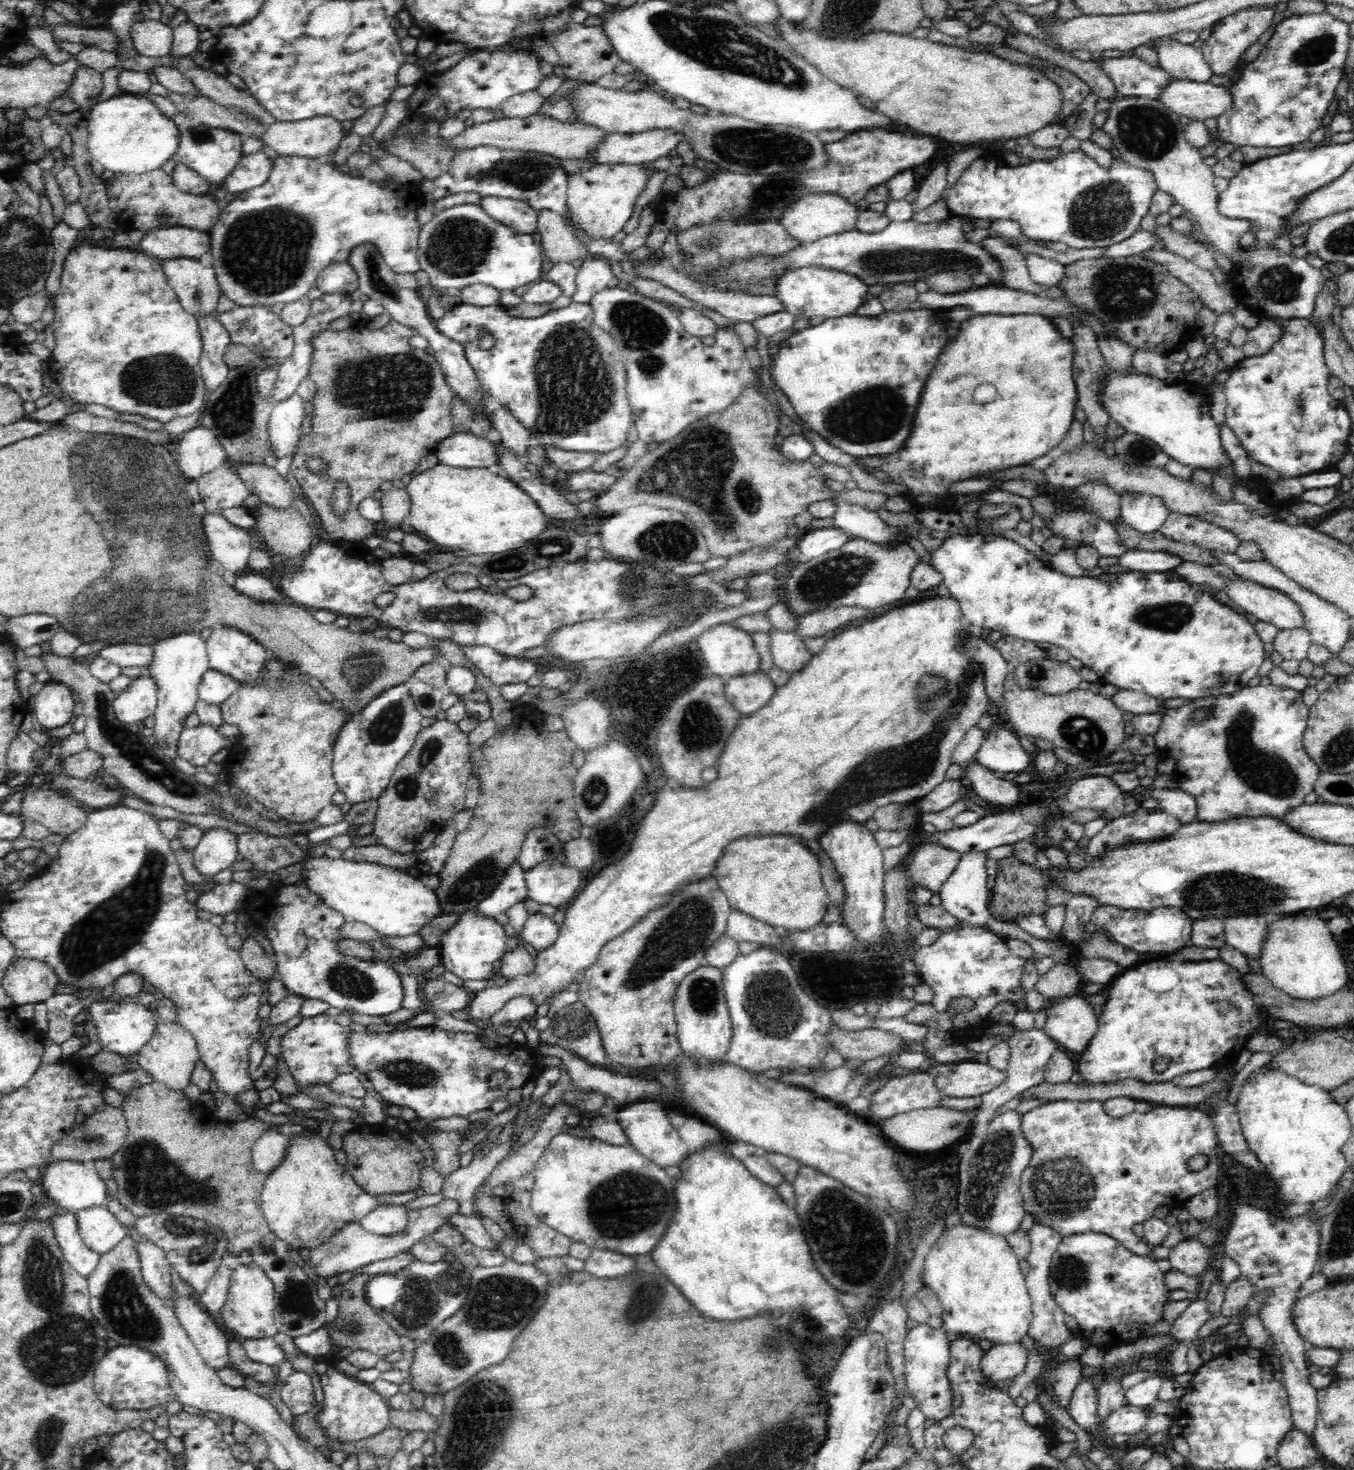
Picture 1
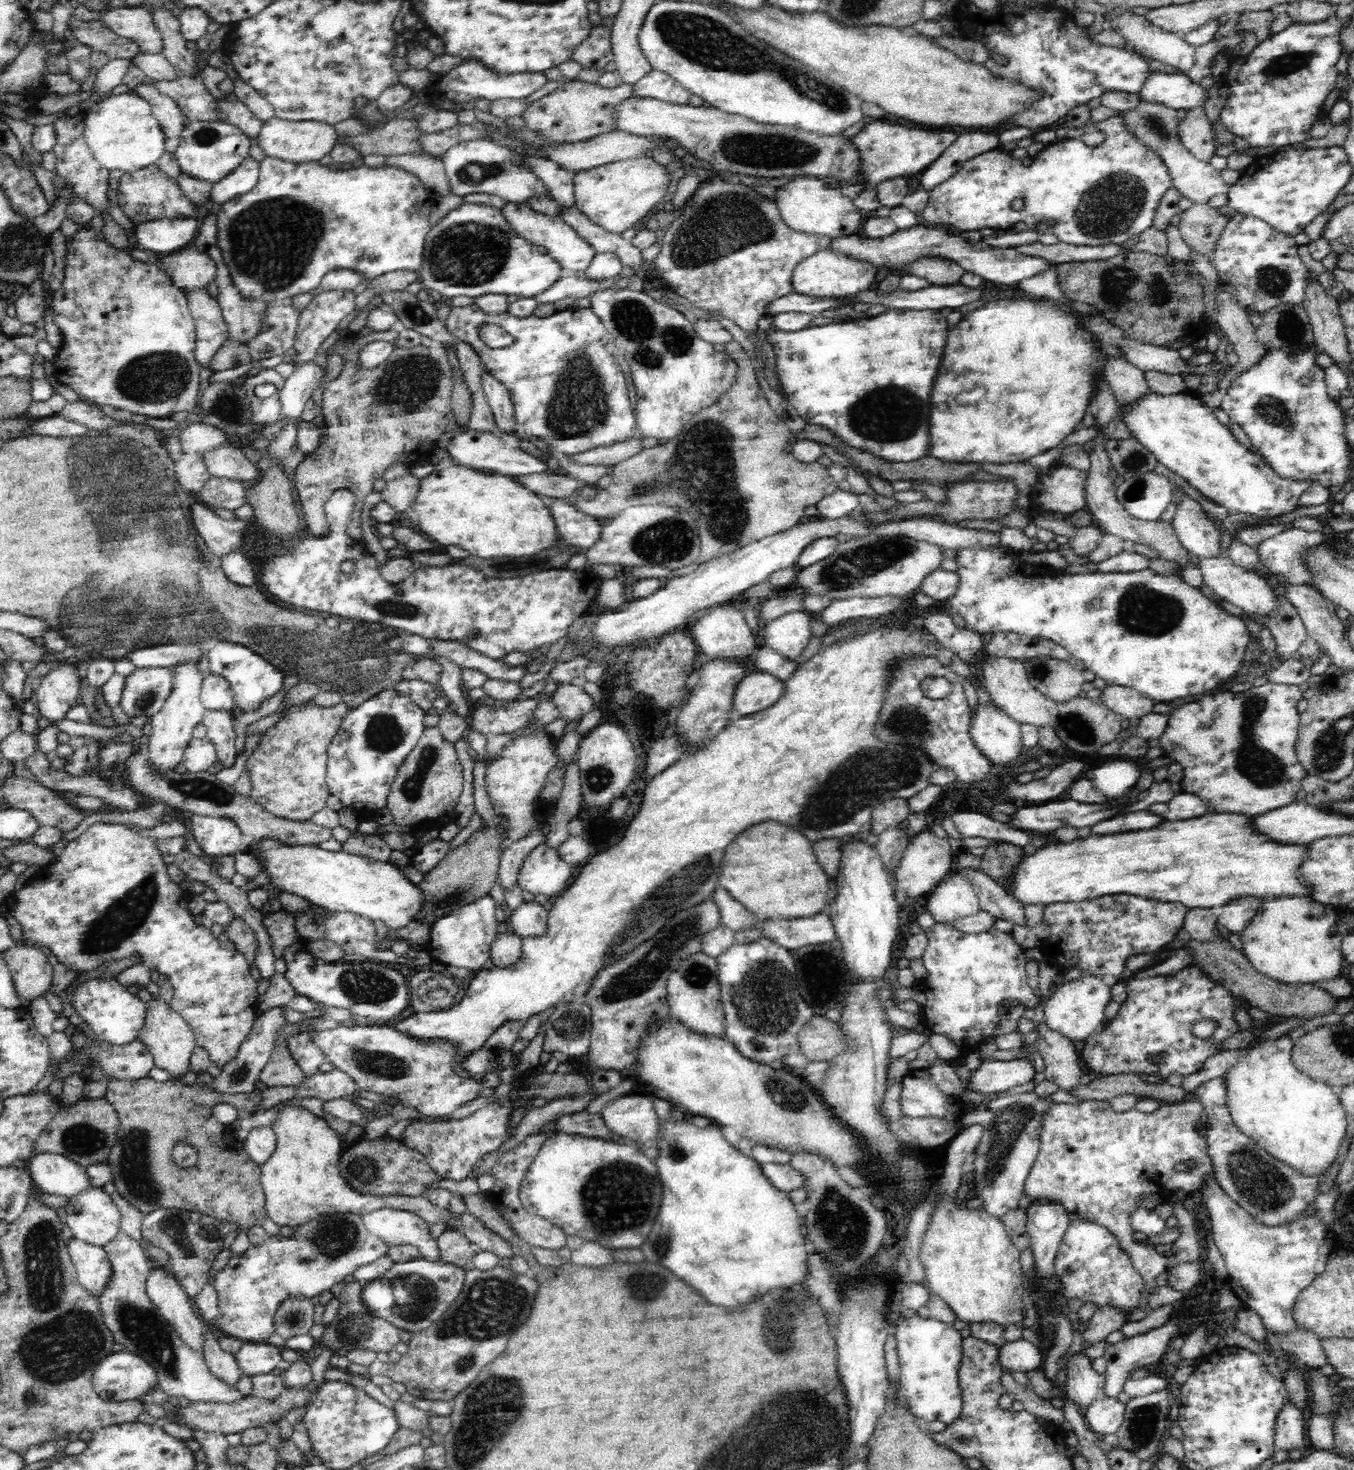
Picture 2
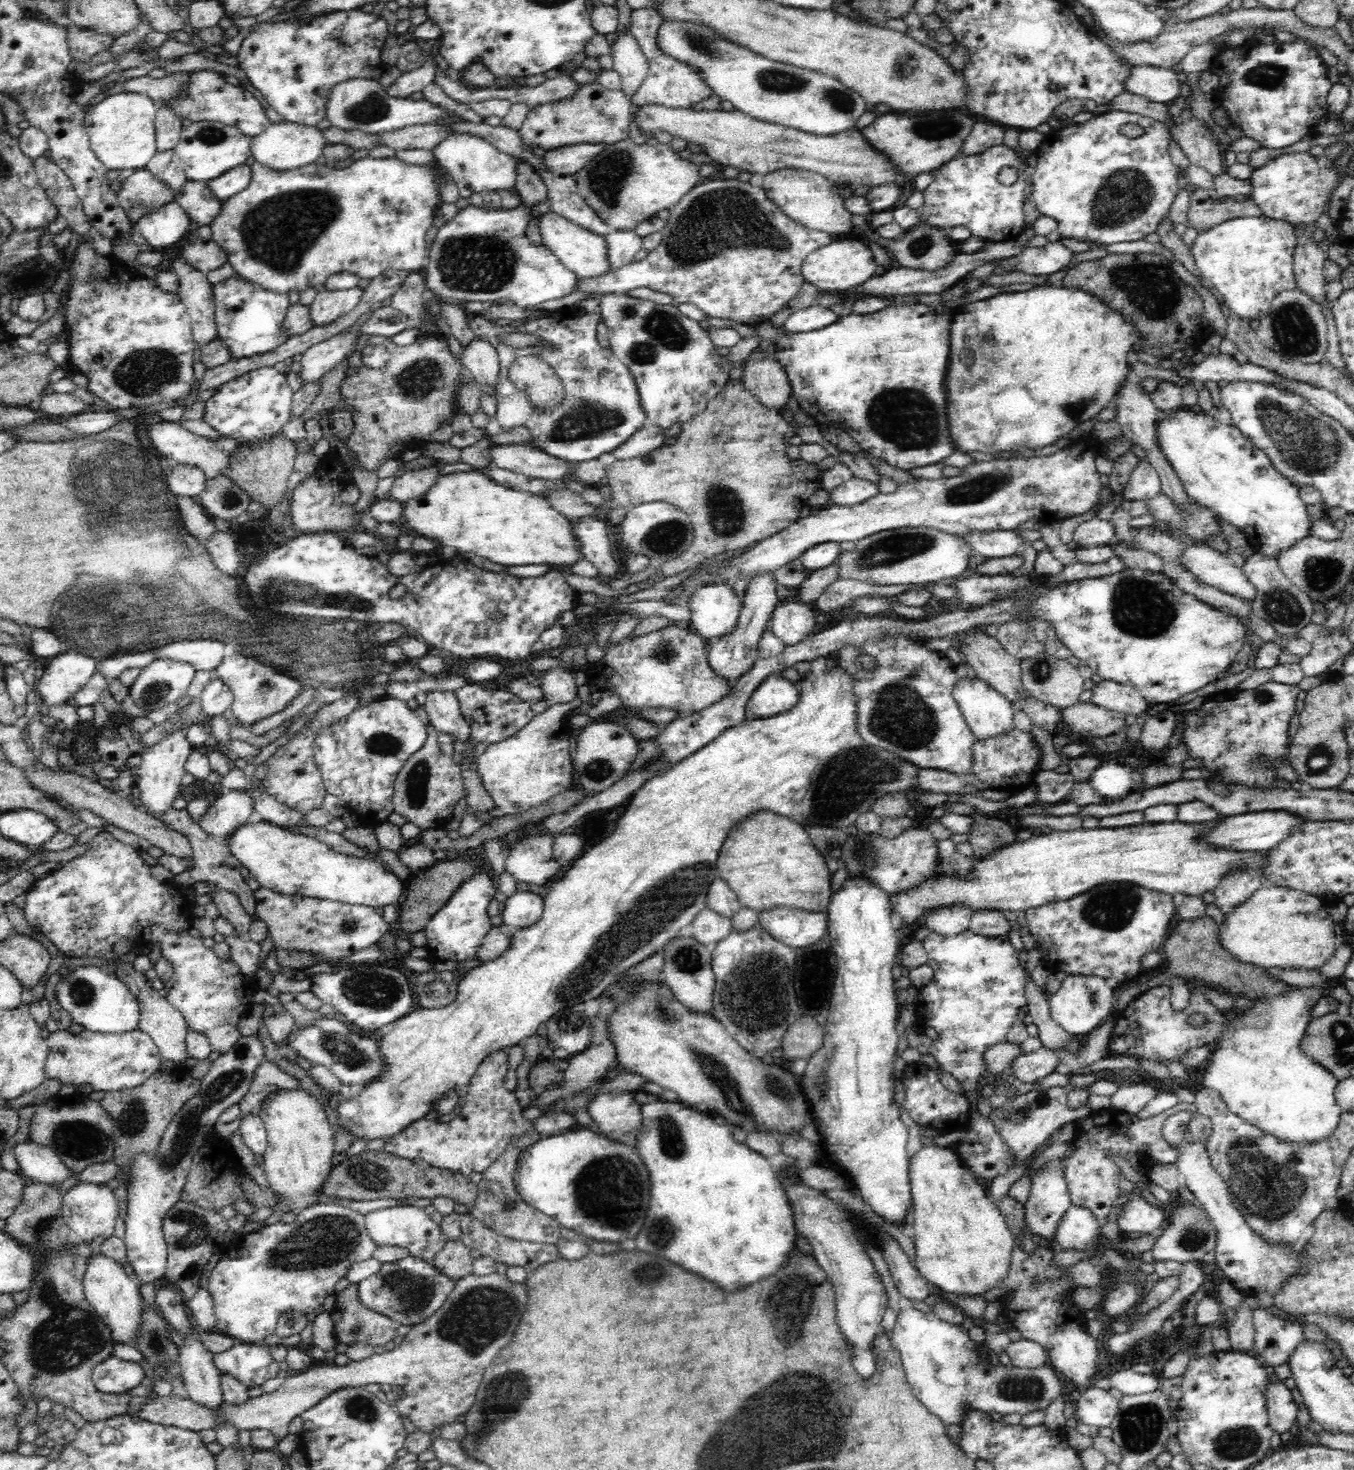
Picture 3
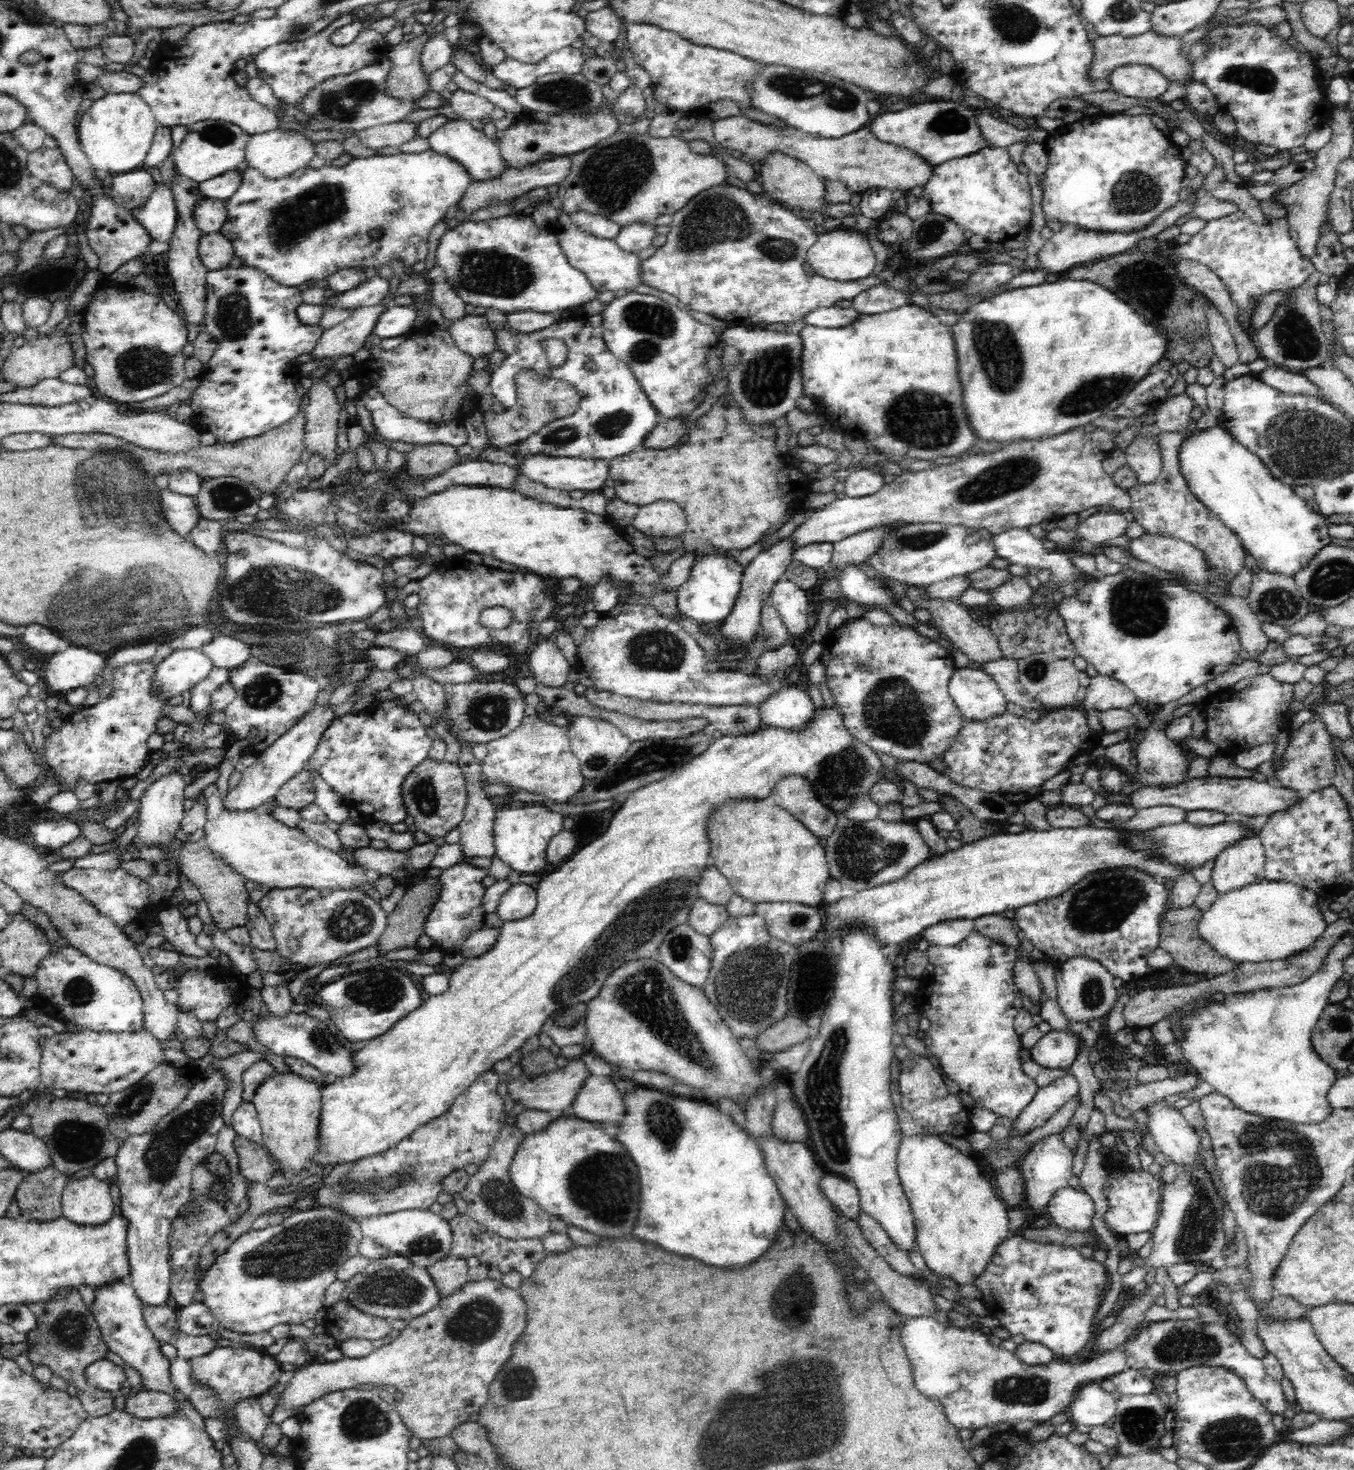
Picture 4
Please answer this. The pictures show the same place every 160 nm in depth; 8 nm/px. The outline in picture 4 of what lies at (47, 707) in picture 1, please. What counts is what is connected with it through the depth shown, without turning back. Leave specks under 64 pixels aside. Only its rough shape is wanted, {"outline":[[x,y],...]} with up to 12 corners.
{"outline":[[63,646],[41,670],[50,693],[93,685],[100,651]]}

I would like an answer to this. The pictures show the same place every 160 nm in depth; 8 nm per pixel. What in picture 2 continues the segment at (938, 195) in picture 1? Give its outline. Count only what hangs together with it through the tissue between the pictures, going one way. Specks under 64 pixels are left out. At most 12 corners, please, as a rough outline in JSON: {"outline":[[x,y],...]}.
{"outline":[[962,131],[922,171],[930,193],[965,162],[999,147],[998,132]]}

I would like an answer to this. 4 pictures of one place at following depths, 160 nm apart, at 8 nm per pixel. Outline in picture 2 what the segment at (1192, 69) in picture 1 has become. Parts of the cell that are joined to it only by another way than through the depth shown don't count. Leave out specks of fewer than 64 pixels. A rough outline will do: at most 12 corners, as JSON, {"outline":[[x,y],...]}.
{"outline":[[1116,6],[1112,26],[1144,55],[1187,75],[1195,46]]}

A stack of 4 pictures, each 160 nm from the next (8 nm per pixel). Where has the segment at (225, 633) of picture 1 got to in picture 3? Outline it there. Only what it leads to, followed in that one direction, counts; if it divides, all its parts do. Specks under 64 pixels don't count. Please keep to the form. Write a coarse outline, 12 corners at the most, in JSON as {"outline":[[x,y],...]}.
{"outline":[[229,651],[214,671],[240,724],[286,708],[300,679]]}

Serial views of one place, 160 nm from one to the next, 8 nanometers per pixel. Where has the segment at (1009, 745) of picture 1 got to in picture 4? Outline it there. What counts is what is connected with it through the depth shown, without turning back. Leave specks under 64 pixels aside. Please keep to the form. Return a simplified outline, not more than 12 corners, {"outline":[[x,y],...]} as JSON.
{"outline":[[957,669],[949,695],[962,718],[992,718],[1008,701],[982,669]]}

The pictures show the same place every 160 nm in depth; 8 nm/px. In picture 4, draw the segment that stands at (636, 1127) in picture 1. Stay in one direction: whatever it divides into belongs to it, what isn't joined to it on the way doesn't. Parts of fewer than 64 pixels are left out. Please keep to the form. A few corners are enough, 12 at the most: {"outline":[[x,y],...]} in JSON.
{"outline":[[591,1075],[575,1095],[572,1116],[614,1125],[626,1110],[607,1076]]}

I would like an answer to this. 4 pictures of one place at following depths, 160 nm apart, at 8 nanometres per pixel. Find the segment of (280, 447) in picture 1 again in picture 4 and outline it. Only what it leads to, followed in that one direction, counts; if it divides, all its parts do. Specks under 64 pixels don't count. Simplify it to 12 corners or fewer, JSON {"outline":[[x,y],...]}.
{"outline":[[379,303],[350,309],[347,320],[322,333],[313,360],[348,356],[364,347]]}

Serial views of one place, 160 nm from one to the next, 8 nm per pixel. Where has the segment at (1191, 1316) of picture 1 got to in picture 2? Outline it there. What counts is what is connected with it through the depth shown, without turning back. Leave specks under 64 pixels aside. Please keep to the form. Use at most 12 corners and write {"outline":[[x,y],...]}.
{"outline":[[1184,1318],[1106,1342],[1105,1396],[1118,1398],[1130,1373],[1158,1363]]}

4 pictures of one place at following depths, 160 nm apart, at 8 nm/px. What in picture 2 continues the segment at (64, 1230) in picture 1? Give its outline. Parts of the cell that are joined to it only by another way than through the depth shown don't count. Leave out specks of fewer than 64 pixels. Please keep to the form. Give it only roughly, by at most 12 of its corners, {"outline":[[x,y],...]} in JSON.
{"outline":[[67,1241],[78,1281],[96,1298],[113,1277],[103,1246]]}

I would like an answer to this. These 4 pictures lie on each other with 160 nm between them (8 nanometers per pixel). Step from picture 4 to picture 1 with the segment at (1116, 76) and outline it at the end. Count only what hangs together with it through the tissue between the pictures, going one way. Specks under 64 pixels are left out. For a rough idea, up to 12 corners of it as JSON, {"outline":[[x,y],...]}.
{"outline":[[1174,79],[1159,102],[1204,123],[1230,110],[1229,88]]}

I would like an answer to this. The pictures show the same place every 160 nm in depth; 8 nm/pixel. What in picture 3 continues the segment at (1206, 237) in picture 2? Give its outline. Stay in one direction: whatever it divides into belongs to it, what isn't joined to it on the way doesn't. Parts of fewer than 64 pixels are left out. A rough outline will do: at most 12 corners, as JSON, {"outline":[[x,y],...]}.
{"outline":[[1197,186],[1187,226],[1197,234],[1232,218],[1263,216],[1252,199],[1209,199]]}

